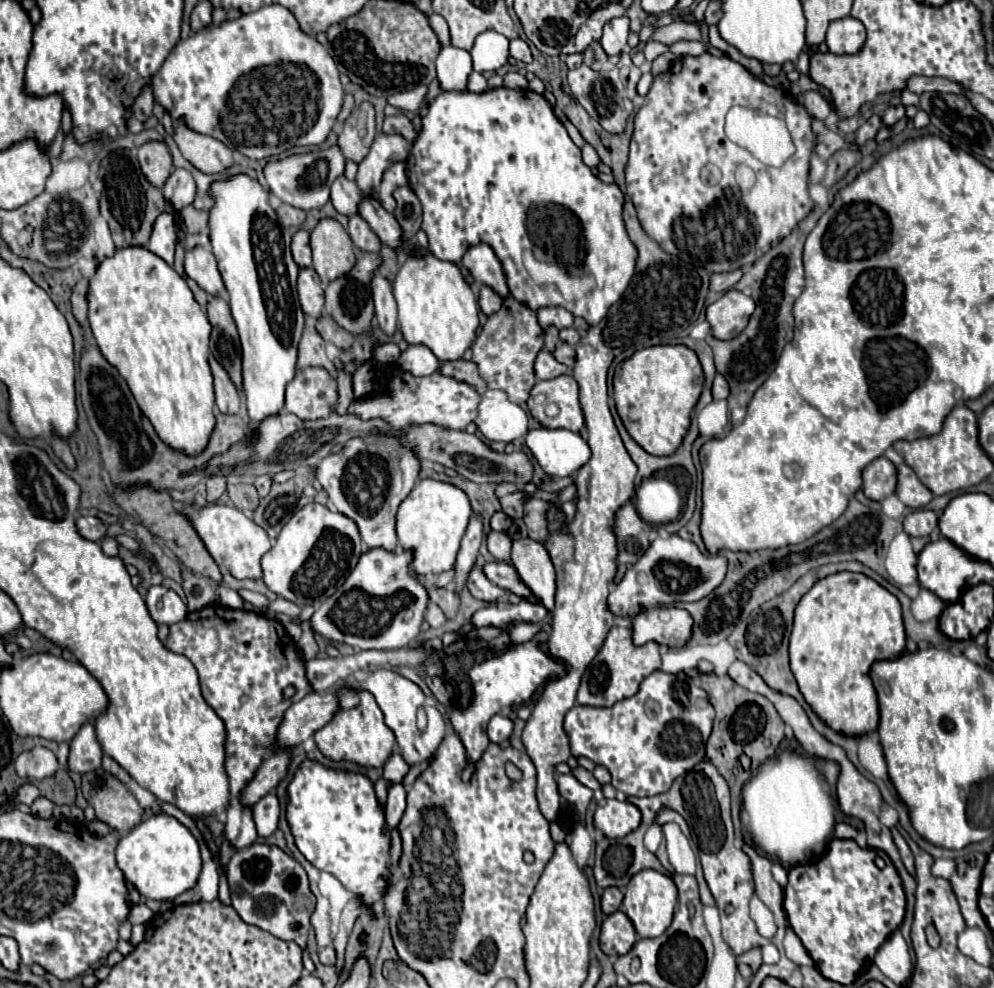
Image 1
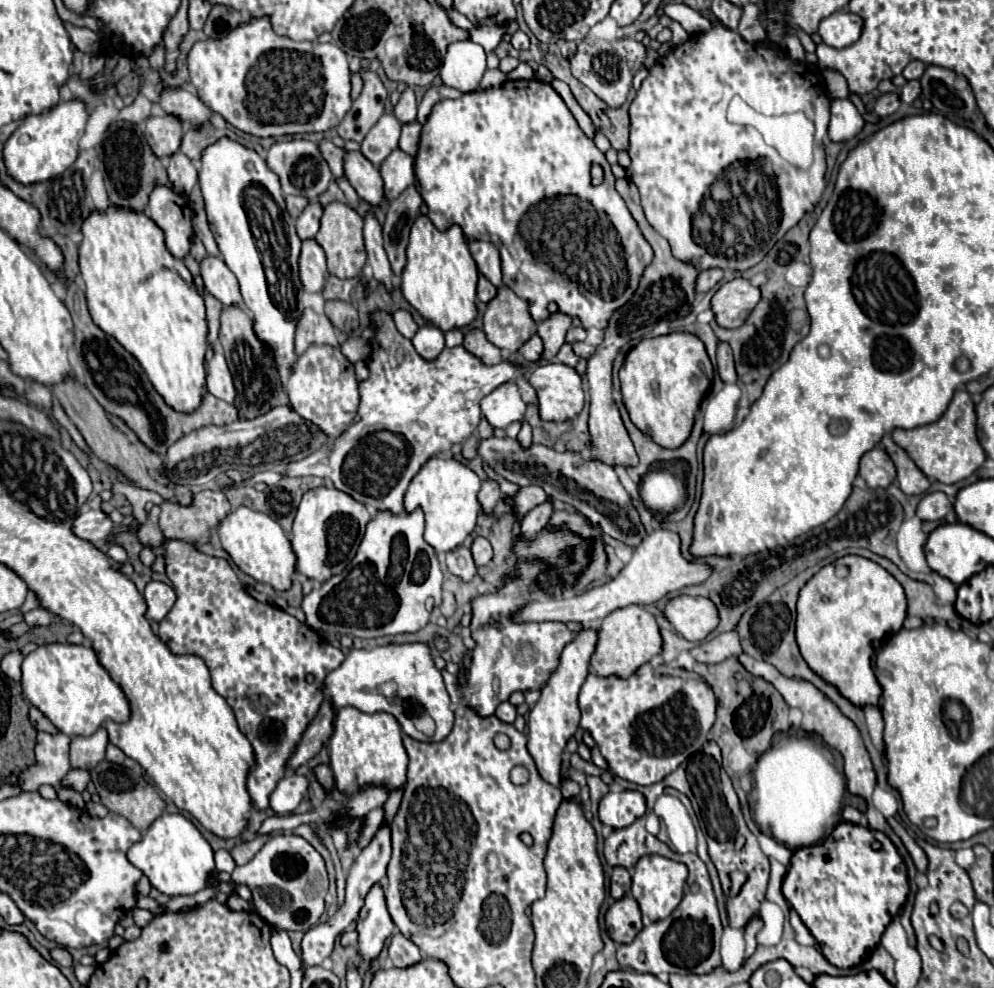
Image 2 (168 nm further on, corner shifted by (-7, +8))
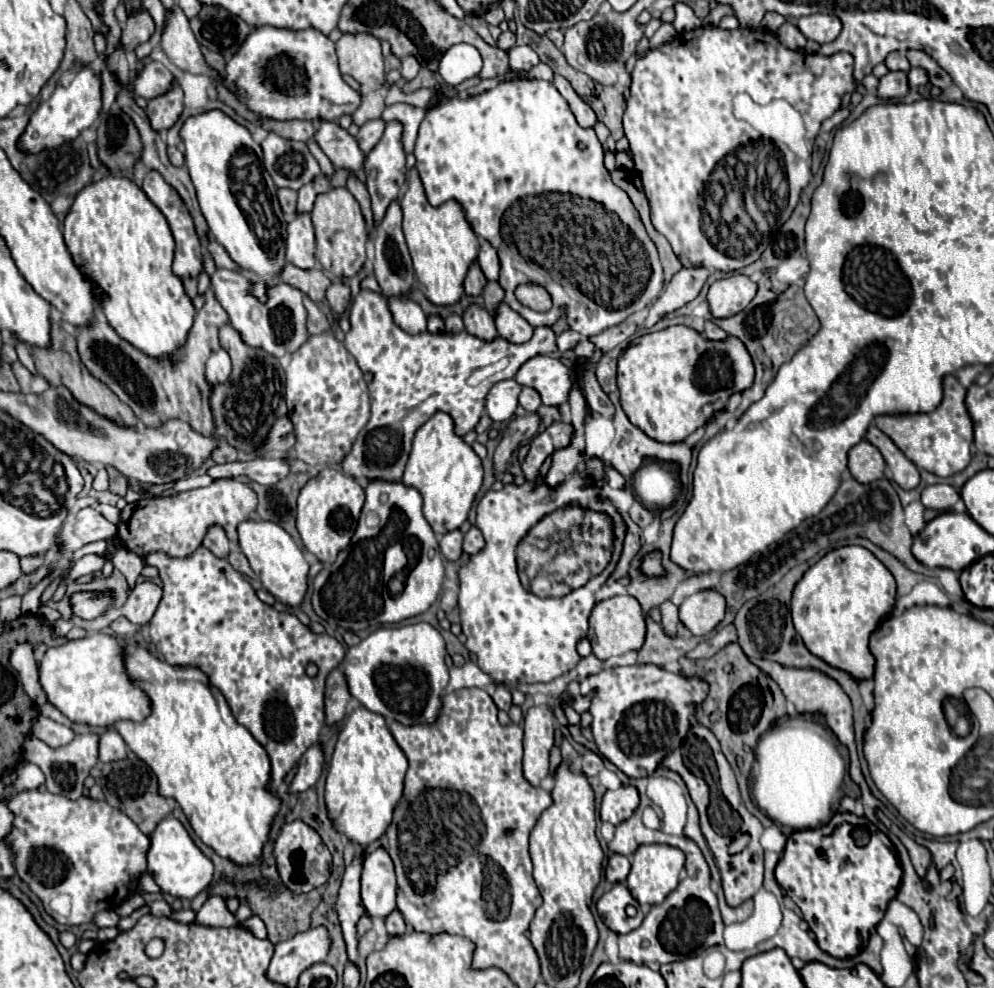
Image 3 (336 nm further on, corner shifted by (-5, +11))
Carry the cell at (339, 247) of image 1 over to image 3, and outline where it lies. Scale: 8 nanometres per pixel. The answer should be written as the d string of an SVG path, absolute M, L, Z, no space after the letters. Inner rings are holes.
M334 188L326 194L318 194L310 218L316 230L316 260L322 268L338 278L356 276L366 262L368 232L354 196L346 188Z

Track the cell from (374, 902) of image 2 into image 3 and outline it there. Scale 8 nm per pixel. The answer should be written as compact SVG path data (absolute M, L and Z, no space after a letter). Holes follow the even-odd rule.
M376 848L364 860L362 906L368 916L384 918L396 908L396 876L386 848Z

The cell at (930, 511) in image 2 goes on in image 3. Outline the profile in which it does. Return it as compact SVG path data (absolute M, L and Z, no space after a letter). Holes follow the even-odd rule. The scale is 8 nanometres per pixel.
M948 484L926 486L922 490L922 498L920 498L924 508L930 508L930 510L950 510L958 500L960 500L958 490Z

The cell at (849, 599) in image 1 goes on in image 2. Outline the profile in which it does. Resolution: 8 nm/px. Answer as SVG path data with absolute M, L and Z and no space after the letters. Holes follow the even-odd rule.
M846 555L822 567L802 587L798 595L796 641L810 669L836 685L848 701L860 707L878 705L882 689L870 669L872 643L902 629L904 617L906 595L902 585L878 563L860 555Z

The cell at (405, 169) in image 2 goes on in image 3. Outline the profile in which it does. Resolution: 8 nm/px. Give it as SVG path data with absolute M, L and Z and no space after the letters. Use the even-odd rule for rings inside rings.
M388 122L382 140L374 146L374 152L370 152L366 156L366 164L364 164L366 188L368 188L370 198L372 198L372 208L374 208L376 224L382 220L388 204L400 196L400 190L402 190L402 186L406 182L406 174L408 174L408 170L406 170L406 154L402 150L400 136L402 136L400 122Z

